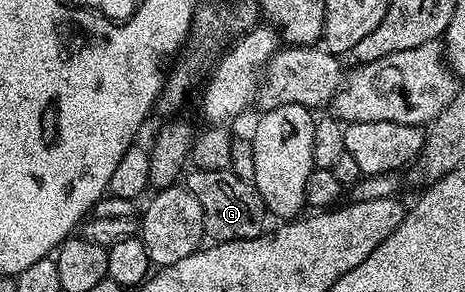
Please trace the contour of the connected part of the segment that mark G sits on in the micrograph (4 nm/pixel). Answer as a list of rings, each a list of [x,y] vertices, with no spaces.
[[[196,170],[186,175],[185,185],[201,203],[203,229],[208,239],[215,242],[232,242],[259,238],[265,233],[263,218],[265,207],[254,185],[245,179],[239,179],[233,170]]]

